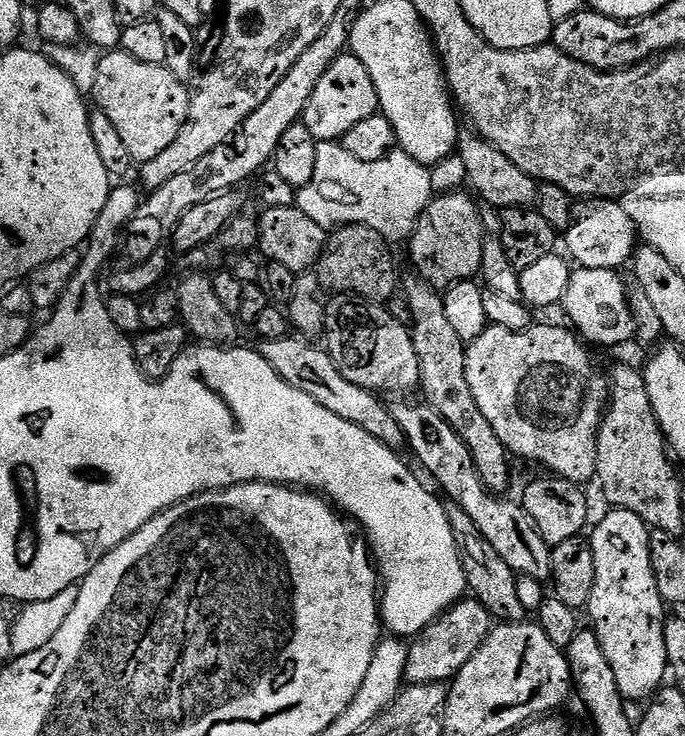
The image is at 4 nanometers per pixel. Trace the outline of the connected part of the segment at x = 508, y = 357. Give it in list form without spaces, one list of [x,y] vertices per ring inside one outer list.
[[[540,324],[515,332],[514,330],[502,330],[502,326],[489,326],[485,328],[478,338],[474,338],[466,348],[468,353],[468,381],[470,388],[474,390],[474,398],[478,402],[478,408],[486,418],[490,418],[490,426],[494,426],[494,432],[503,442],[509,453],[522,456],[526,460],[537,460],[540,464],[545,464],[549,473],[561,476],[563,480],[572,480],[581,486],[587,485],[588,479],[596,476],[596,449],[600,439],[600,425],[604,422],[606,409],[610,404],[610,380],[600,373],[600,368],[596,365],[596,360],[591,356],[589,345],[575,331],[567,327],[555,328],[552,324]]]

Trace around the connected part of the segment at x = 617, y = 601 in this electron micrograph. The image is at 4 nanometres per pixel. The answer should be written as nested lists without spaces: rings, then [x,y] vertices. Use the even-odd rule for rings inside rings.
[[[612,508],[600,520],[596,529],[590,532],[592,549],[594,550],[594,590],[590,594],[590,602],[586,615],[592,619],[591,627],[602,642],[610,664],[614,666],[614,676],[618,678],[620,692],[625,701],[647,701],[649,697],[660,691],[665,683],[664,675],[669,675],[668,654],[666,652],[666,605],[658,590],[658,582],[654,566],[650,560],[650,538],[652,532],[649,525],[638,514],[628,508]]]

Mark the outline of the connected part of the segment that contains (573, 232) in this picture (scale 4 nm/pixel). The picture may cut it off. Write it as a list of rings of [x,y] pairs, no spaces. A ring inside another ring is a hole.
[[[584,198],[573,203],[572,221],[562,240],[568,243],[567,255],[579,267],[596,270],[623,269],[623,264],[625,267],[635,257],[638,247],[638,233],[634,222],[630,222],[630,214],[616,200],[599,198]]]

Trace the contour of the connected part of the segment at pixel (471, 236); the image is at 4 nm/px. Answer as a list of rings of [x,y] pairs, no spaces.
[[[464,190],[437,195],[426,206],[410,237],[415,275],[437,290],[447,290],[458,280],[471,280],[482,266],[483,241],[477,201]]]

